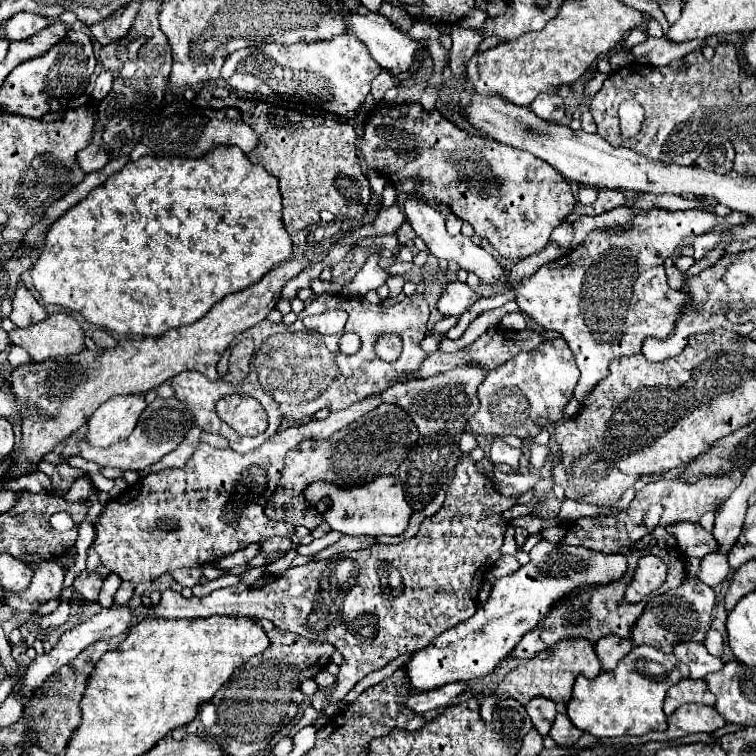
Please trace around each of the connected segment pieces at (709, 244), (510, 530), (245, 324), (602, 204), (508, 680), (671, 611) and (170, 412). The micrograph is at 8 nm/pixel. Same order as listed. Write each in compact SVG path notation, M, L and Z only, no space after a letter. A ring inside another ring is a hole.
M712 231L712 233L696 237L694 239L694 259L702 259L712 247L716 247L724 239L728 239L728 237L726 237L726 233L720 233L720 231Z
M508 523L508 527L506 527L506 537L504 537L502 553L510 553L510 555L516 555L518 553L516 541L514 541L514 525L512 523Z
M294 255L282 265L274 267L266 273L258 283L226 295L220 303L216 303L200 321L166 331L162 337L142 337L142 339L120 339L114 349L106 349L102 353L94 353L84 349L80 355L64 357L62 361L30 361L12 371L10 387L20 401L28 405L36 405L46 411L48 419L44 421L40 415L24 415L22 419L22 443L12 453L14 467L8 471L12 477L34 471L42 457L56 449L56 445L72 435L84 421L92 417L92 413L100 407L100 403L108 401L114 395L126 393L146 393L160 383L176 377L182 371L198 371L206 375L210 381L218 377L216 363L222 353L228 349L230 341L250 329L252 325L266 319L276 305L276 299L282 287L302 273L308 265L306 255Z
M601 189L598 191L597 199L592 205L584 207L584 205L580 205L578 202L578 205L574 207L574 211L576 211L578 215L600 215L600 213L610 211L610 209L620 207L620 205L624 205L624 195L622 195L620 191Z
M560 641L558 645L554 645L554 649L546 649L534 659L526 659L516 669L506 673L504 681L500 683L500 691L506 691L506 695L518 699L522 705L526 705L536 695L550 697L556 703L564 703L570 699L576 675L582 673L584 677L596 677L600 673L600 667L602 665L590 641Z
M686 577L682 585L674 591L666 591L646 605L642 617L634 623L632 641L636 645L650 645L664 653L672 653L672 647L680 641L704 641L706 631L710 629L710 615L714 609L714 591L698 581L698 577Z
M158 397L140 415L138 425L128 439L118 441L116 445L110 445L106 449L94 449L86 439L80 439L80 457L94 461L100 467L116 467L122 471L142 471L142 469L158 463L166 453L174 451L190 427L192 427L192 415L176 397L172 397L172 399ZM146 419L148 419L148 431L146 431Z

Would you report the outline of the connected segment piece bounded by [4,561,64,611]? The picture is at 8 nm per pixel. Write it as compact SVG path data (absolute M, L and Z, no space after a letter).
M42 561L34 569L34 577L30 583L30 589L14 595L4 593L6 605L12 605L20 611L36 611L42 603L48 603L52 599L60 599L64 589L64 571L54 561Z

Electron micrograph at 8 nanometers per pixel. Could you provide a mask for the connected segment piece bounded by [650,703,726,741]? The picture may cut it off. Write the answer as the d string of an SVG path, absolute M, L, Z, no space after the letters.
M686 703L668 717L668 729L664 733L654 733L650 737L658 741L672 741L690 733L714 733L724 723L724 717L714 707Z

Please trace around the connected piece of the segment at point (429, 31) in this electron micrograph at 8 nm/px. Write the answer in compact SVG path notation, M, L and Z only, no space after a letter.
M416 21L414 25L412 25L412 29L408 31L408 35L412 37L412 39L416 39L416 41L426 41L426 39L438 39L440 37L440 31L436 29L436 25L430 25L428 21Z

